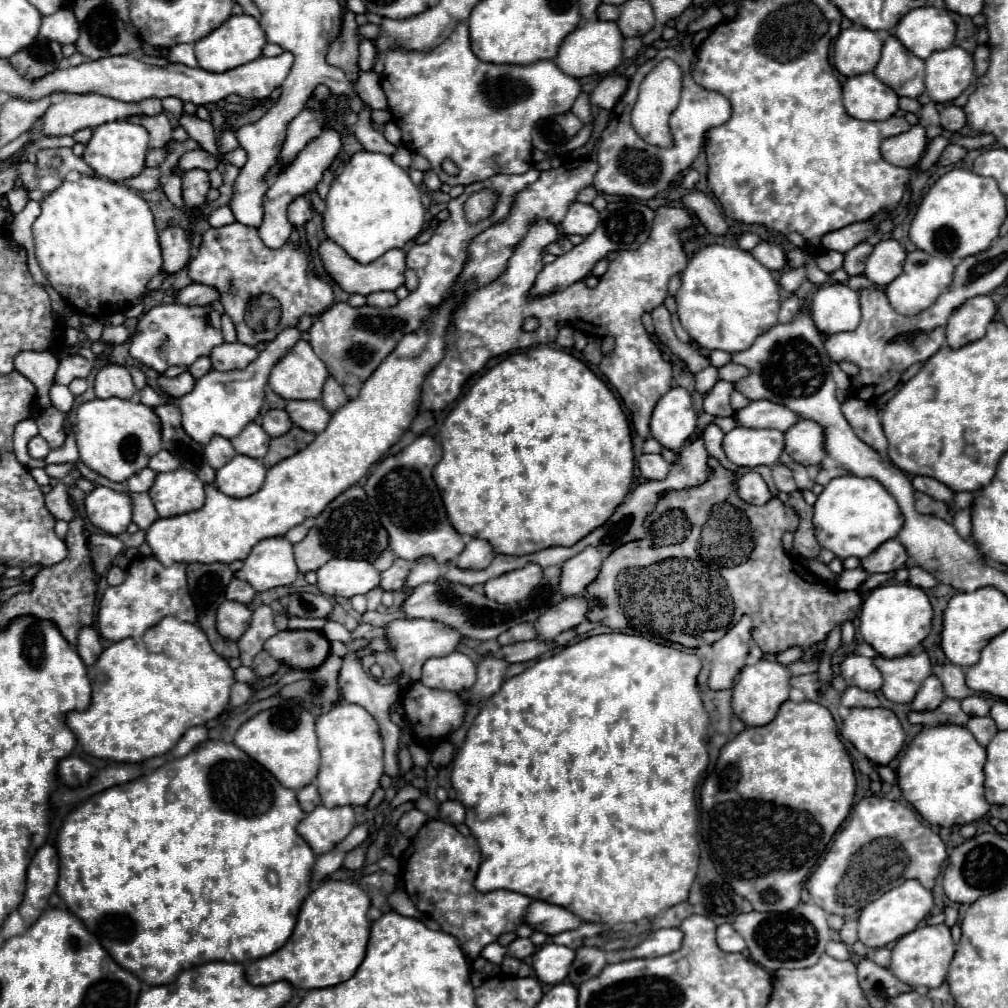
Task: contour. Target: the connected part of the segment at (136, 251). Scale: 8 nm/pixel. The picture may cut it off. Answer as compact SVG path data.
M80 176L76 182L64 180L40 202L40 206L42 212L32 224L36 258L48 282L70 308L92 318L108 318L140 300L146 284L162 268L162 252L154 216L138 192L108 178Z

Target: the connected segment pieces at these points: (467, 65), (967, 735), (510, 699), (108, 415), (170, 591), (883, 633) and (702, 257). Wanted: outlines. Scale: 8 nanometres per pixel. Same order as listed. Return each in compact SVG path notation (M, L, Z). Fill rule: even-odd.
M460 22L452 34L430 52L392 48L384 56L382 90L388 98L390 114L402 130L402 144L430 160L438 178L450 186L472 184L494 174L524 174L532 168L532 128L540 118L568 112L580 94L580 82L566 76L554 60L538 60L530 66L488 64L474 56L470 48L468 24ZM452 160L458 166L456 176L448 176L440 164Z
M940 724L922 728L908 744L900 766L898 784L906 802L934 826L962 826L982 818L990 804L984 798L986 748L976 742L966 726Z
M616 632L590 636L572 646L566 646L562 652L540 658L532 668L506 680L498 694L490 696L484 702L480 714L474 718L466 740L454 758L452 768L452 786L458 794L456 798L466 808L466 826L470 828L484 856L474 882L476 890L512 890L518 894L526 894L534 900L544 900L562 908L570 908L570 912L580 916L584 922L596 922L606 926L618 922L638 922L684 902L690 884L694 882L700 860L696 840L698 805L694 790L700 782L702 770L706 770L708 766L708 712L698 694L698 672L700 658L696 654L664 646L636 634Z
M106 398L90 400L76 414L76 444L80 460L112 482L124 482L148 466L150 458L162 450L162 426L156 412L142 402Z
M154 556L136 558L126 570L126 580L120 586L106 588L98 610L98 630L106 640L118 642L124 638L142 636L164 616L174 616L184 622L196 622L194 604L186 588L186 566L172 564L164 568L162 564L158 564L158 560L154 560Z
M882 584L874 588L860 608L860 636L884 658L898 658L914 650L930 632L932 606L924 590L912 584Z
M710 244L700 248L682 272L682 286L678 290L676 304L680 322L692 340L696 340L708 350L724 350L734 354L750 348L750 344L754 344L760 334L764 334L778 322L780 288L772 278L772 272L762 266L750 252L744 252L734 246Z

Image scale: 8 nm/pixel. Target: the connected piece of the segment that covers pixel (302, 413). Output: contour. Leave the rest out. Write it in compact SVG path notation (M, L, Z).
M292 400L286 404L286 412L290 412L296 426L314 434L322 432L332 418L332 414L318 400Z

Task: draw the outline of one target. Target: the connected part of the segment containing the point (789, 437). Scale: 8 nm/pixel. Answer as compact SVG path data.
M800 420L784 434L786 452L802 466L818 466L828 456L824 450L824 428L814 420Z

